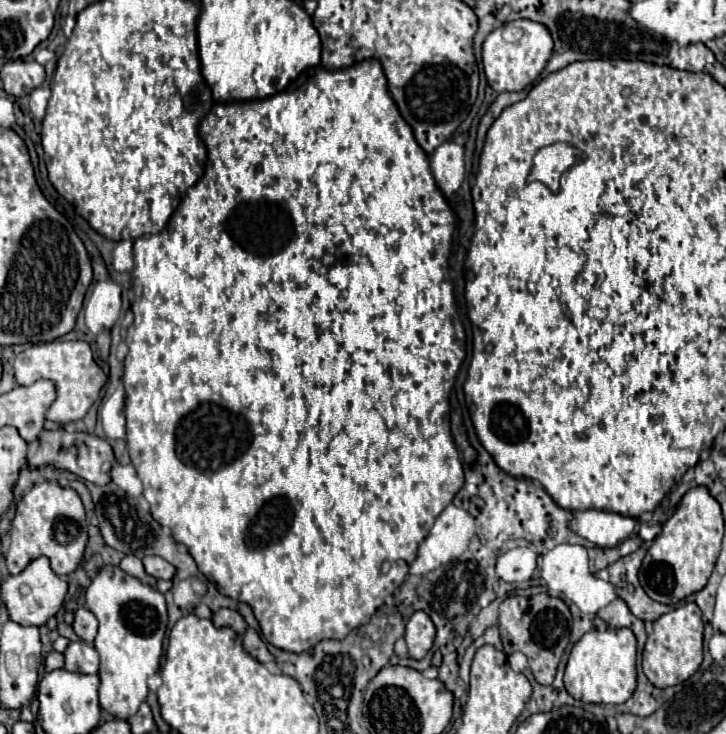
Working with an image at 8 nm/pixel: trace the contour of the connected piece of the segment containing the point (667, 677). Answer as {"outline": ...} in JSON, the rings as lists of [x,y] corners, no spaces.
{"outline":[[[687,602],[685,606],[663,614],[653,622],[653,632],[647,638],[643,650],[643,672],[657,688],[667,688],[685,682],[689,676],[697,672],[703,660],[703,620],[701,610],[695,602]]]}

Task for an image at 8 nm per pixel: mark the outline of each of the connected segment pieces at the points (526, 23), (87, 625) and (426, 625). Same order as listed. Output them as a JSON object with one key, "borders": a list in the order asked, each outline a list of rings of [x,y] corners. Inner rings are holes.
{"borders":[[[[517,20],[515,26],[523,28],[523,36],[519,42],[505,42],[501,36],[501,28],[491,32],[483,42],[483,70],[489,86],[495,92],[521,92],[531,86],[547,66],[553,52],[553,38],[551,32],[547,32],[545,24],[533,20]]],[[[81,606],[77,612],[75,612],[75,622],[73,622],[73,628],[75,628],[75,634],[85,640],[85,642],[93,642],[95,636],[97,636],[97,618],[91,610],[87,610],[85,606]]],[[[413,612],[413,616],[407,622],[405,640],[409,646],[409,656],[415,660],[421,660],[431,650],[435,640],[435,626],[425,612]]]]}

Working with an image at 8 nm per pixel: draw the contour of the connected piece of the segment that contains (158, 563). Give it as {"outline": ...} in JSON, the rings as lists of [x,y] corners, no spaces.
{"outline":[[[147,556],[143,558],[143,566],[147,570],[147,574],[155,576],[155,578],[163,578],[163,580],[171,580],[175,576],[175,566],[169,564],[165,558],[161,556]]]}

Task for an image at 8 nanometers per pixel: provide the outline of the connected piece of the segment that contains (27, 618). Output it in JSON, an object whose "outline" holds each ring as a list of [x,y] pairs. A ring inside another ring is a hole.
{"outline":[[[45,556],[33,560],[21,574],[11,576],[1,584],[1,600],[9,610],[9,618],[21,626],[43,626],[63,606],[67,594],[67,580],[59,578]]]}

